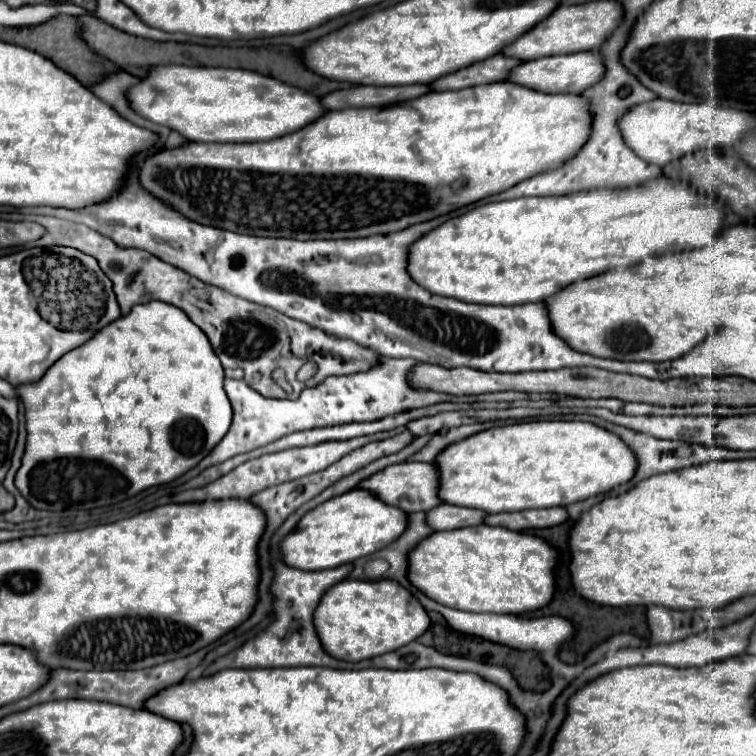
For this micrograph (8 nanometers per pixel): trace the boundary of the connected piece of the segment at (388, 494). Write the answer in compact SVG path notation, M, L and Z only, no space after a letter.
M406 461L406 463L390 465L374 475L370 475L366 481L358 483L356 489L364 489L364 491L376 495L386 505L394 505L406 513L430 511L432 507L442 505L442 501L438 497L438 469L434 463L410 463L410 461Z

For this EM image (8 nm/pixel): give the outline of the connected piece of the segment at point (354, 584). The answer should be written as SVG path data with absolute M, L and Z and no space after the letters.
M344 579L330 587L314 611L314 627L322 647L330 657L342 661L362 661L408 645L430 625L424 607L404 587L394 581Z

